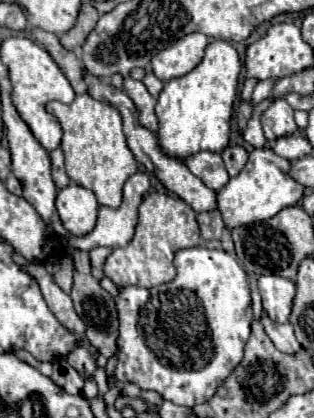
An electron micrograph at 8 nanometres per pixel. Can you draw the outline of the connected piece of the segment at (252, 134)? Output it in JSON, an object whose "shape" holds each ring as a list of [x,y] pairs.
{"shape":[[[262,100],[254,112],[252,112],[252,118],[248,120],[248,126],[244,130],[244,140],[254,146],[254,148],[262,148],[266,138],[264,138],[264,132],[262,132],[262,126],[260,126],[260,114],[270,106],[270,100]]]}

